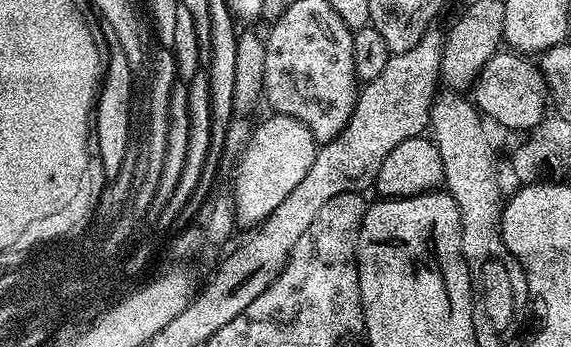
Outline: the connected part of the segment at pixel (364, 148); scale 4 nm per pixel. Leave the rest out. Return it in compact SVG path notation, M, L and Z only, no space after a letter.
M427 33L421 43L409 51L391 54L381 75L360 88L353 115L349 123L345 123L341 135L316 148L313 163L309 171L305 171L305 179L289 191L288 197L260 223L248 241L241 242L218 262L216 273L210 278L213 297L209 297L209 305L213 311L213 323L229 323L246 314L249 303L279 278L293 247L297 247L297 239L309 231L313 219L317 219L321 207L325 207L329 199L337 199L337 195L346 193L362 194L367 188L370 190L385 157L398 144L428 132L431 104L437 96L435 84L438 86L441 81L444 49L444 38L438 37L437 33Z

